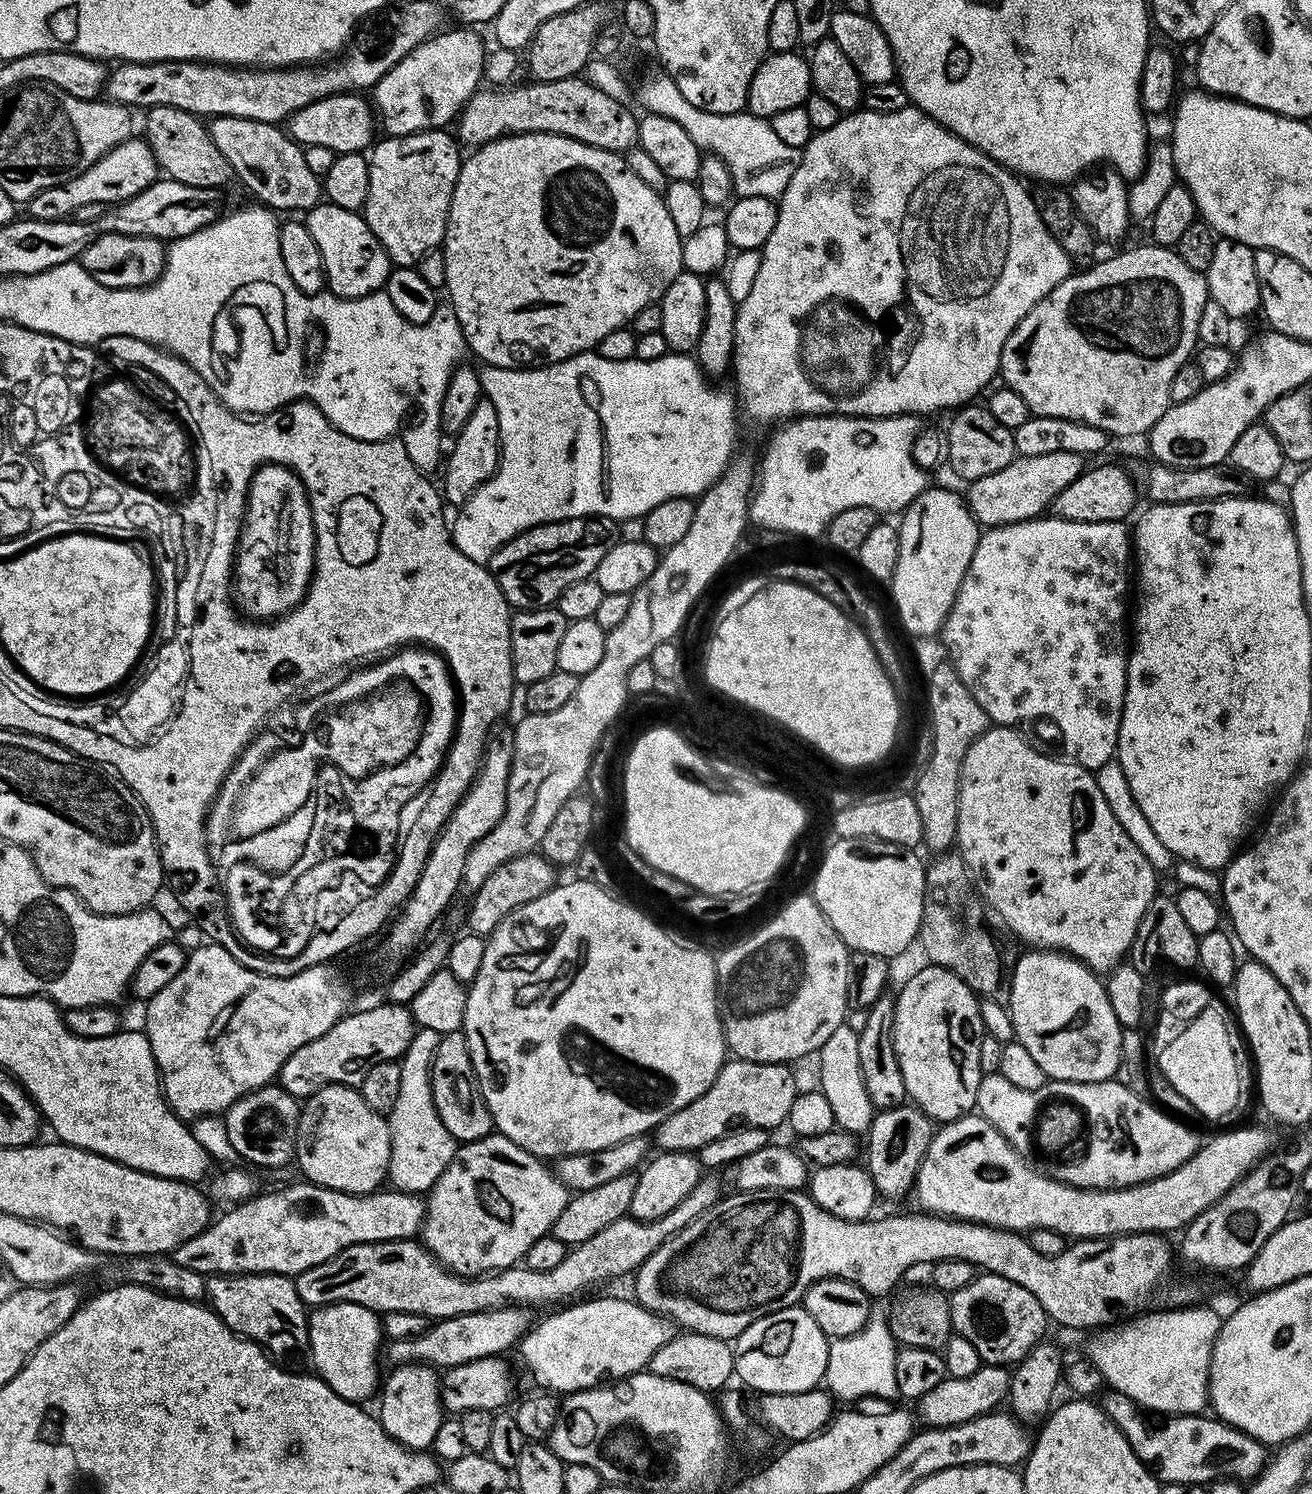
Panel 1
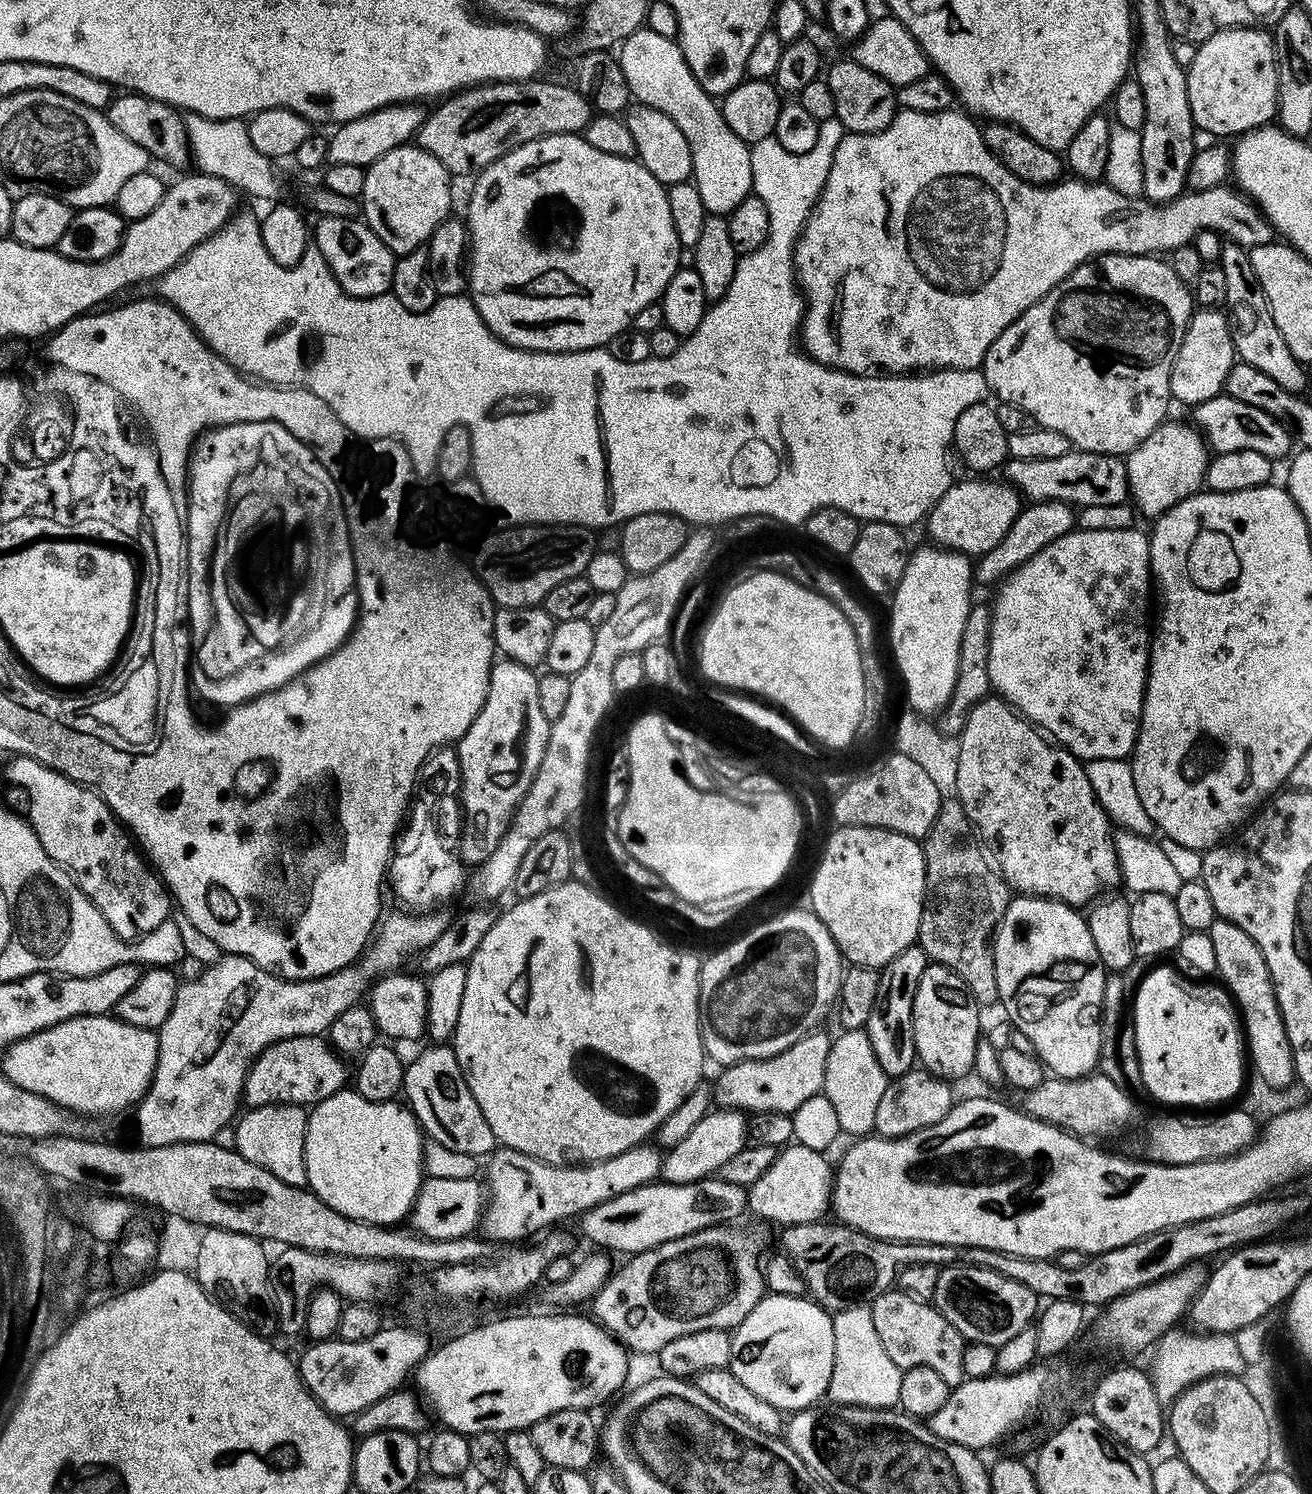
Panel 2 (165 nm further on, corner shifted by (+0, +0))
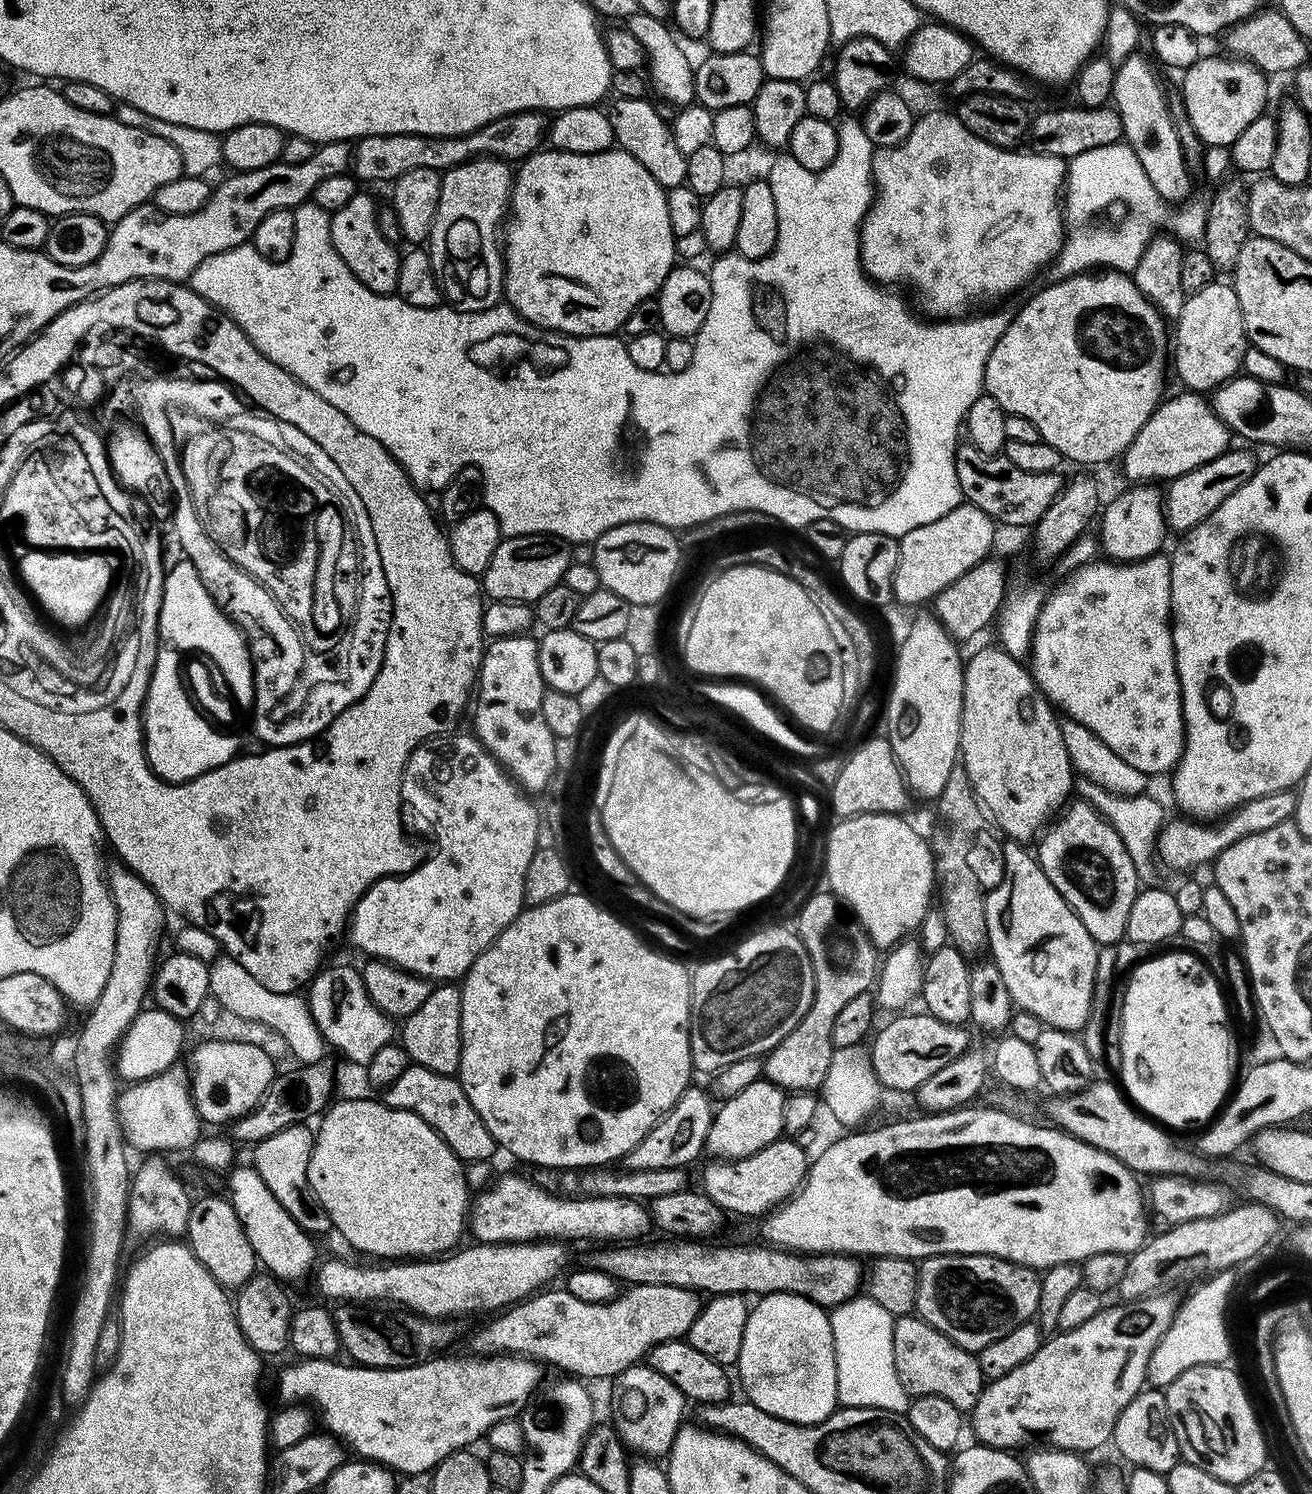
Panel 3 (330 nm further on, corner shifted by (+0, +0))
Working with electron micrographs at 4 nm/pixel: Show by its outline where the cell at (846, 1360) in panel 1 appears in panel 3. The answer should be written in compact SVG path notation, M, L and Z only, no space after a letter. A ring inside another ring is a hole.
M866 1294L831 1309L832 1341L836 1355L836 1399L845 1408L877 1408L907 1413L910 1395L898 1378L894 1362L896 1321Z

